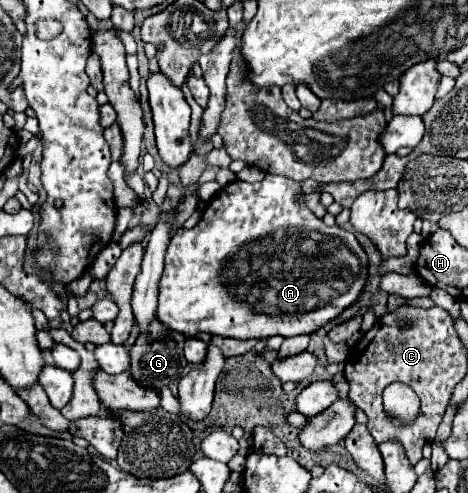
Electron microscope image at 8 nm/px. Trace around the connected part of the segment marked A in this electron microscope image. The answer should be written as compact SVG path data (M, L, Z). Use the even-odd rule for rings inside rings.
M267 174L261 182L255 182L255 184L247 184L247 182L237 178L235 182L221 188L213 196L213 200L207 204L207 208L203 210L201 220L191 230L187 230L187 228L177 230L171 244L169 244L169 250L165 256L165 272L163 272L161 284L159 284L157 320L163 326L167 326L175 332L181 332L185 336L197 336L199 332L209 332L209 334L237 338L237 340L267 338L267 336L275 336L275 334L289 338L289 336L311 334L311 332L319 330L323 324L327 324L329 320L339 316L349 304L353 304L357 300L363 284L365 284L365 278L367 278L367 254L359 246L353 232L349 232L341 226L325 226L323 220L319 220L307 208L301 208L293 202L295 194L303 194L301 184L295 180L289 180L285 176L275 176L275 174Z

